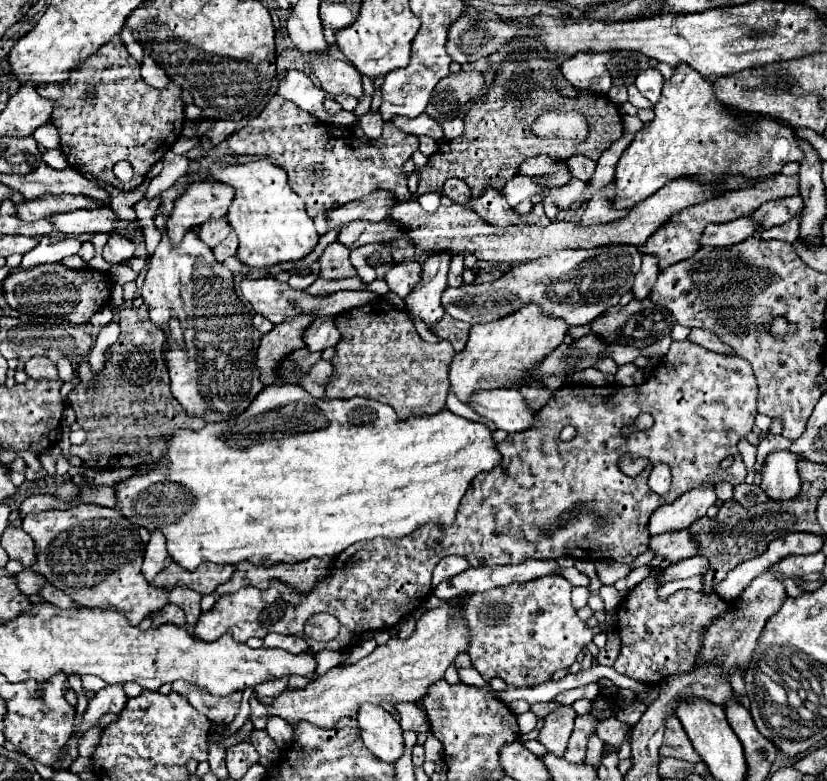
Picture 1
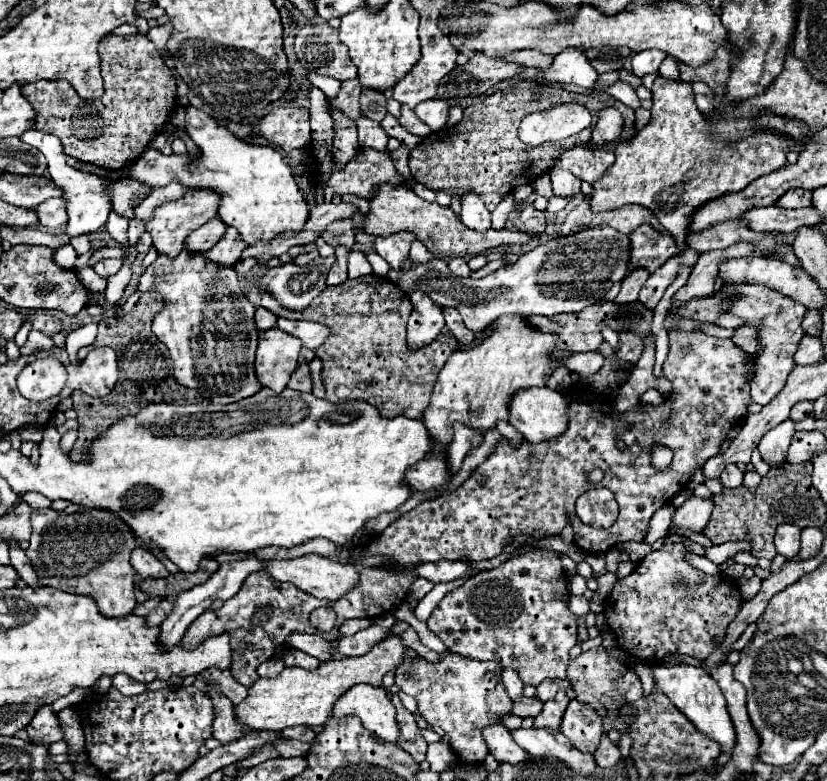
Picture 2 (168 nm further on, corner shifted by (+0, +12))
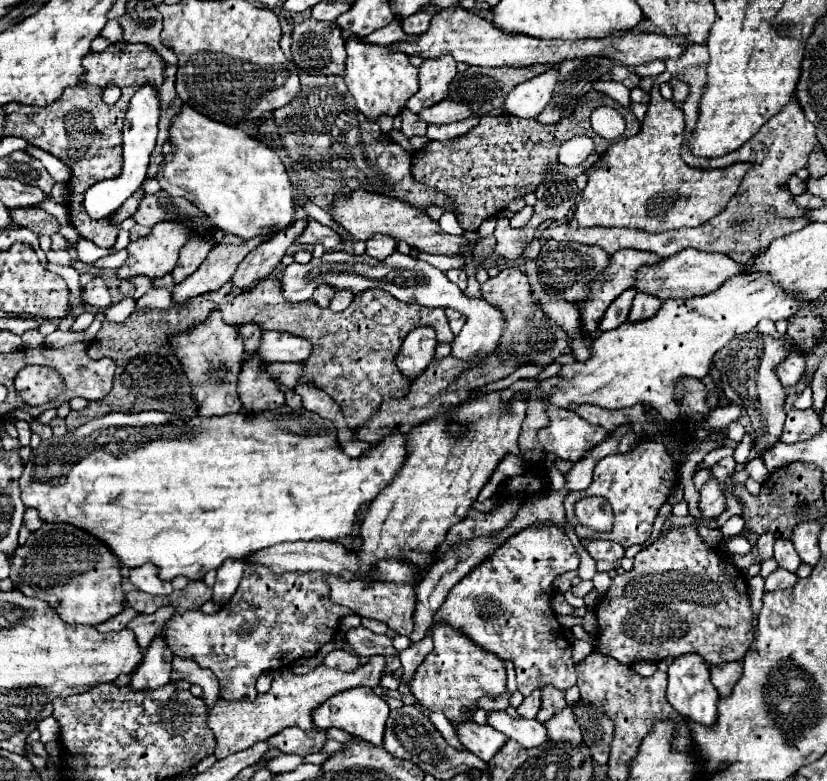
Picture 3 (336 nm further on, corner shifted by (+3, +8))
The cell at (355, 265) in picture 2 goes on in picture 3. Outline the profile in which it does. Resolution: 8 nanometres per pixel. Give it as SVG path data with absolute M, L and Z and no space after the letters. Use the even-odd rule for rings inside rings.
M340 290L334 298L332 298L332 304L330 304L330 310L334 312L340 312L344 308L348 308L348 304L352 302L352 292L350 290Z

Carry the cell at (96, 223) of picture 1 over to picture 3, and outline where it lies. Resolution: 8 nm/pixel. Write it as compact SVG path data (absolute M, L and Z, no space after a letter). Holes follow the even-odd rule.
M22 208L22 210L12 210L12 220L18 226L30 228L34 234L46 234L52 236L60 230L58 220L48 214L42 208Z

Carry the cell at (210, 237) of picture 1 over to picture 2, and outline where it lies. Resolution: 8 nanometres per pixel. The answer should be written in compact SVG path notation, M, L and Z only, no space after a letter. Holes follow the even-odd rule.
M219 218L209 220L207 224L203 224L199 230L191 232L185 240L185 250L191 254L201 254L207 252L209 248L213 248L217 244L217 240L223 236L225 232L225 224L221 224Z

